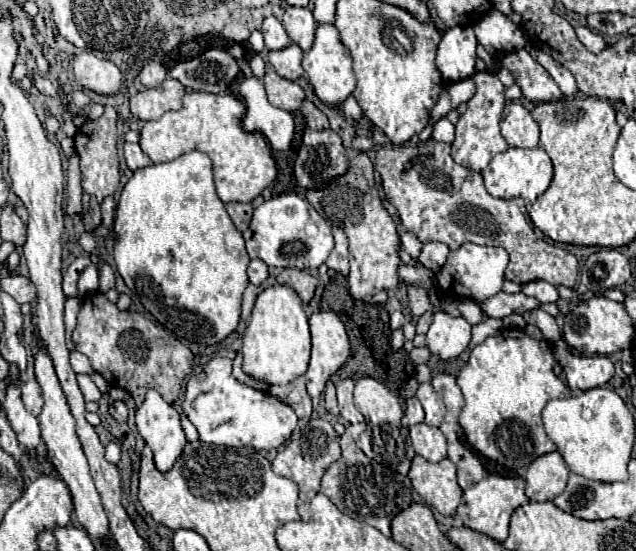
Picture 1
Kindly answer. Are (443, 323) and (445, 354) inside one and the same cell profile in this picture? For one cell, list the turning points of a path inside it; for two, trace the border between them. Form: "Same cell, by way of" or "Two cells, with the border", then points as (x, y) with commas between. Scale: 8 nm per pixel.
Same cell, by way of (451, 341)

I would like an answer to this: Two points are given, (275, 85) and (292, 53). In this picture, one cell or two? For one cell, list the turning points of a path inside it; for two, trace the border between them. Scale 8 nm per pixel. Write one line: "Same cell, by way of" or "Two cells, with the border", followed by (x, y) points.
Two cells, with the border (267, 63), (271, 64), (274, 67), (274, 70), (281, 77), (289, 79), (289, 81), (297, 82)

